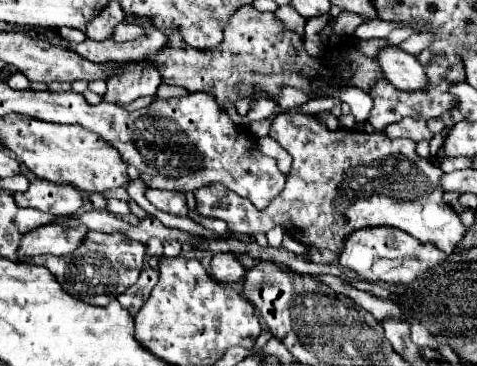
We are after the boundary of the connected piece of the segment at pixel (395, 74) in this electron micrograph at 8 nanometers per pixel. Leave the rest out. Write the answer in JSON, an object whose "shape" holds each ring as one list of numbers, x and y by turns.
{"shape":[[382,47,376,55,386,79,402,91,416,91,426,87,426,73,418,59,400,47]]}

